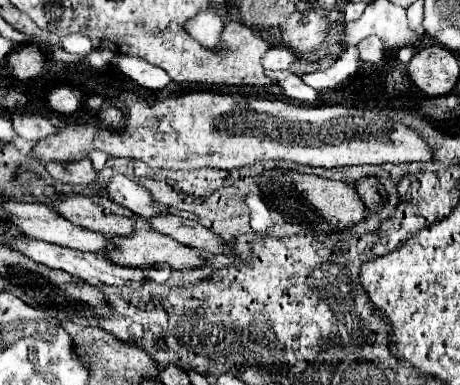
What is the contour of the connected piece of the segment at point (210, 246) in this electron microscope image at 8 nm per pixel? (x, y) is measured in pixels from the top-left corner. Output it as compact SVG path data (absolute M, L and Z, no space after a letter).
M160 214L160 216L148 218L146 222L156 232L170 236L184 246L196 248L202 254L222 254L226 250L234 252L232 248L224 246L222 236L212 234L208 228L200 226L196 220L186 220L186 218L180 218L176 214Z

